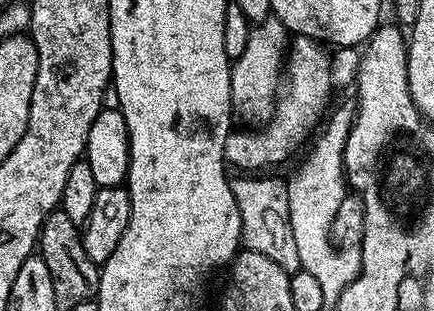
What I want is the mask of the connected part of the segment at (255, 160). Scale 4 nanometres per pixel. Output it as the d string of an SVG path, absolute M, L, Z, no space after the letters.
M296 35L288 45L284 79L288 93L286 97L282 95L275 100L274 114L266 125L259 129L243 129L244 131L234 129L226 137L225 157L229 166L236 166L242 169L240 171L256 171L252 169L280 163L307 139L318 123L321 124L330 95L334 93L331 56L327 48L310 37Z

